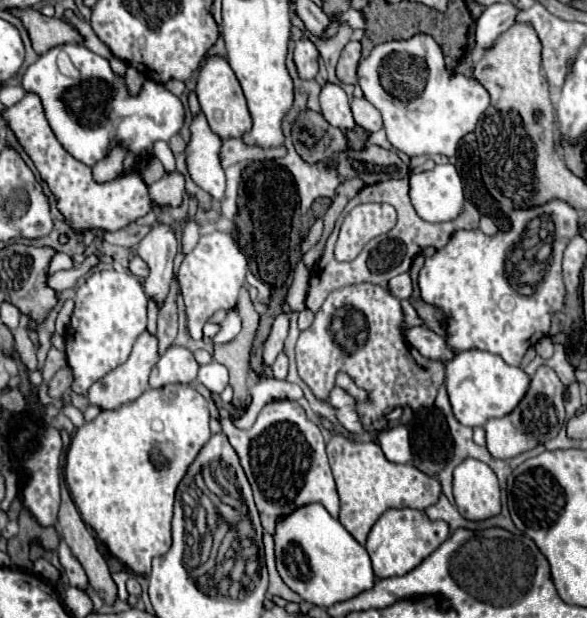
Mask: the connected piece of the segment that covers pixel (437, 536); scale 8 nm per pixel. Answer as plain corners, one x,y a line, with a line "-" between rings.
389,509
385,511
373,529
369,531
365,549
373,563
373,573
379,579
405,575
415,569
423,559
427,559
447,537
449,525
445,521
431,521
425,511
419,509

